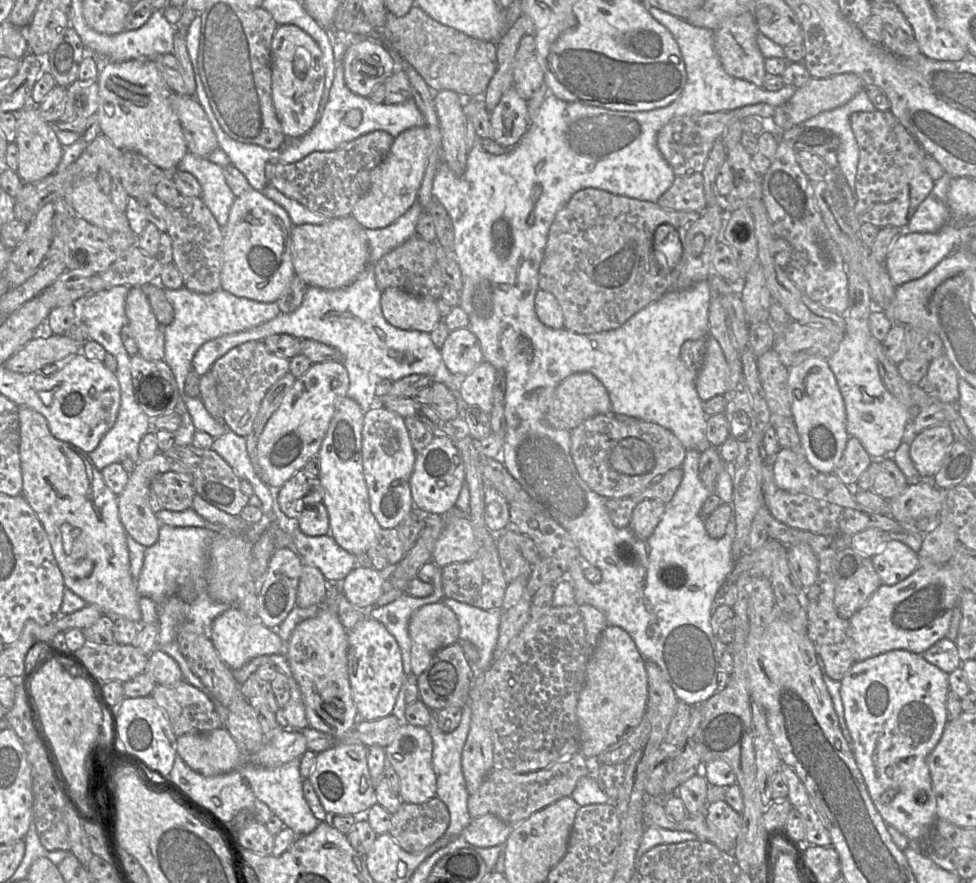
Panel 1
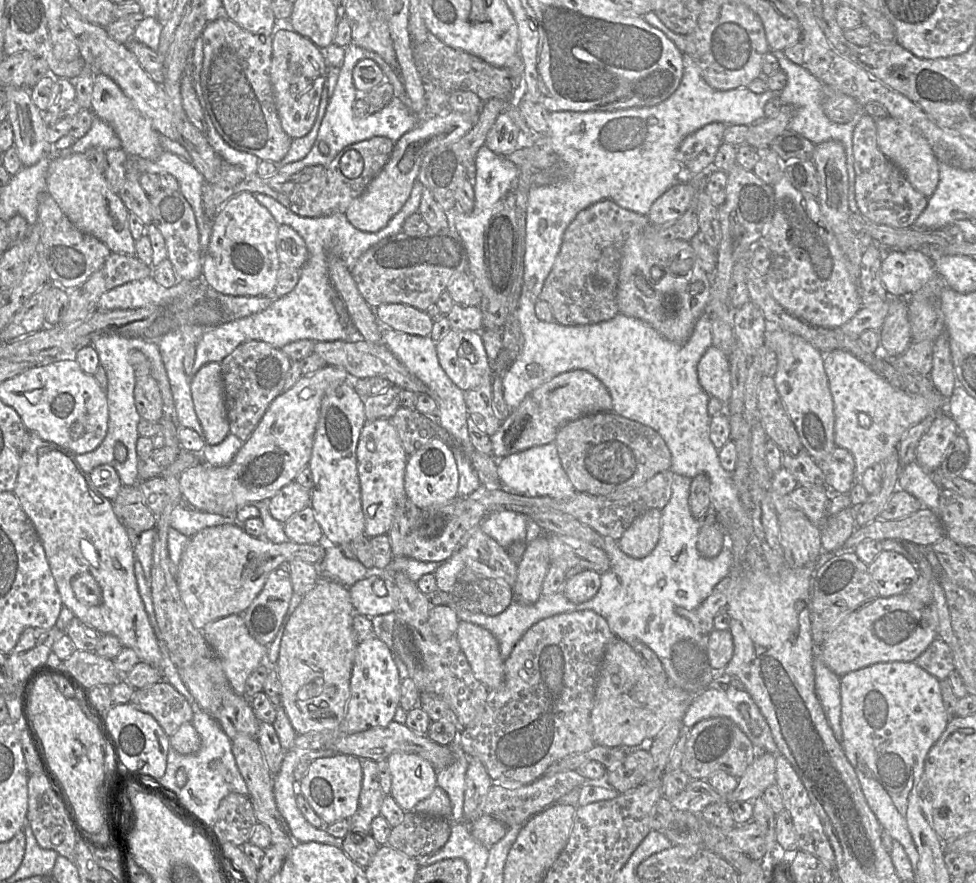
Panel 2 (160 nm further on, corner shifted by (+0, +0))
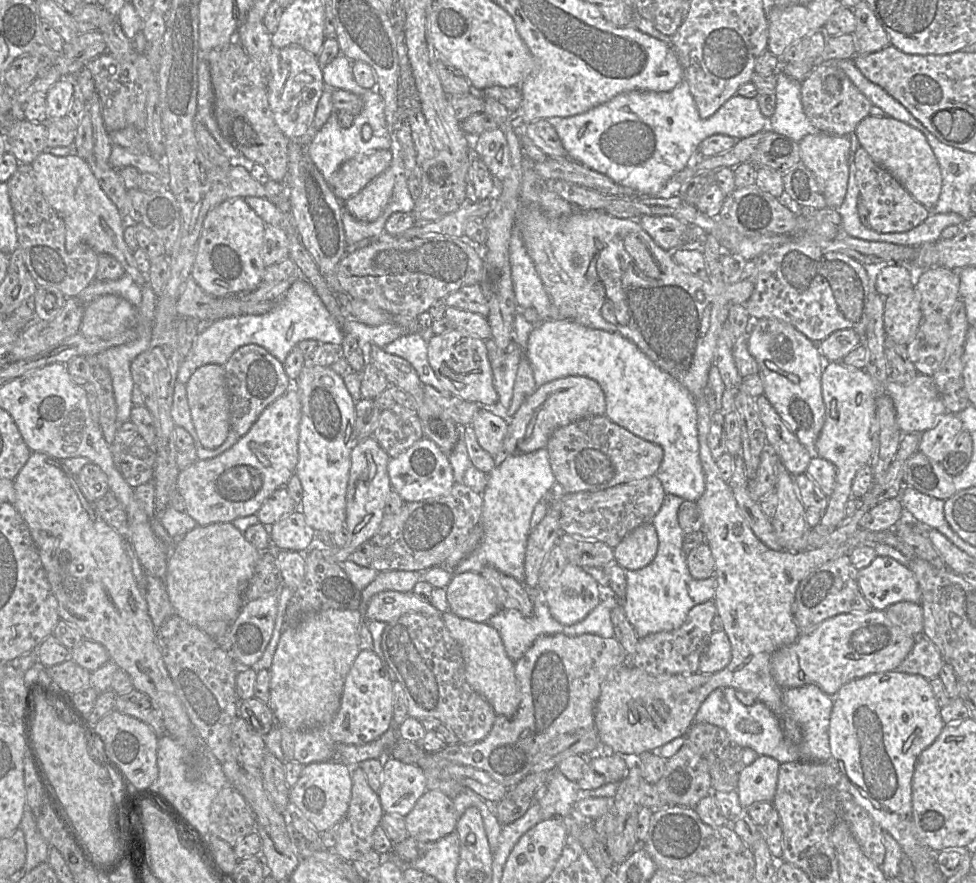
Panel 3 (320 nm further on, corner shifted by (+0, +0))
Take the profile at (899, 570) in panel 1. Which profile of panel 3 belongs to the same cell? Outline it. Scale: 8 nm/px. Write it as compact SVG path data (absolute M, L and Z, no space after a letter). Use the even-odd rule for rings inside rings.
M877 556L869 566L859 570L858 582L864 597L875 610L886 611L898 602L921 603L922 593L912 570L889 556Z

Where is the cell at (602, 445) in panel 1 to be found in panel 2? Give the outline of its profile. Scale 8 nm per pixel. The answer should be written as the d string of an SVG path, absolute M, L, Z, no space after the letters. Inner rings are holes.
M613 411L588 414L565 423L554 443L574 489L590 495L635 488L671 468L670 450L657 431Z

